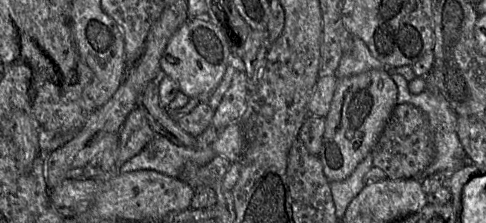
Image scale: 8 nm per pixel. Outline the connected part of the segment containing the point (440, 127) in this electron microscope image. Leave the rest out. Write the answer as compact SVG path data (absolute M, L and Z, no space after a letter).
M392 74L392 78L398 87L398 102L407 103L420 108L426 115L432 131L432 137L435 143L435 157L429 166L414 179L423 179L436 173L450 173L466 163L466 156L459 142L456 126L457 115L452 111L448 102L440 95L434 95L428 88L414 94L408 89L408 81L399 74Z

